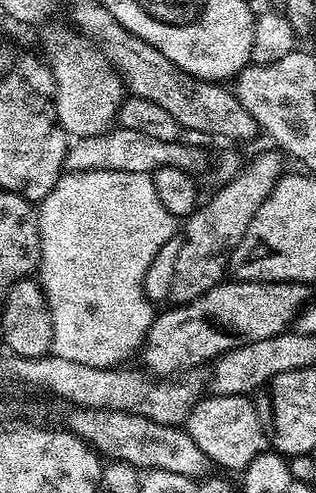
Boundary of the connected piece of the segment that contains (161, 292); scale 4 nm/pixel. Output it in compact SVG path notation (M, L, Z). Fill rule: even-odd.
M271 150L254 156L241 171L239 168L225 182L229 183L218 188L205 203L203 200L179 224L172 239L166 241L162 249L158 249L144 278L144 292L153 304L188 303L222 282L228 271L228 261L232 258L233 249L238 241L242 241L242 237L246 237L246 229L250 229L250 221L254 221L258 209L262 209L262 201L270 197L274 185L285 174L285 156L279 150Z

